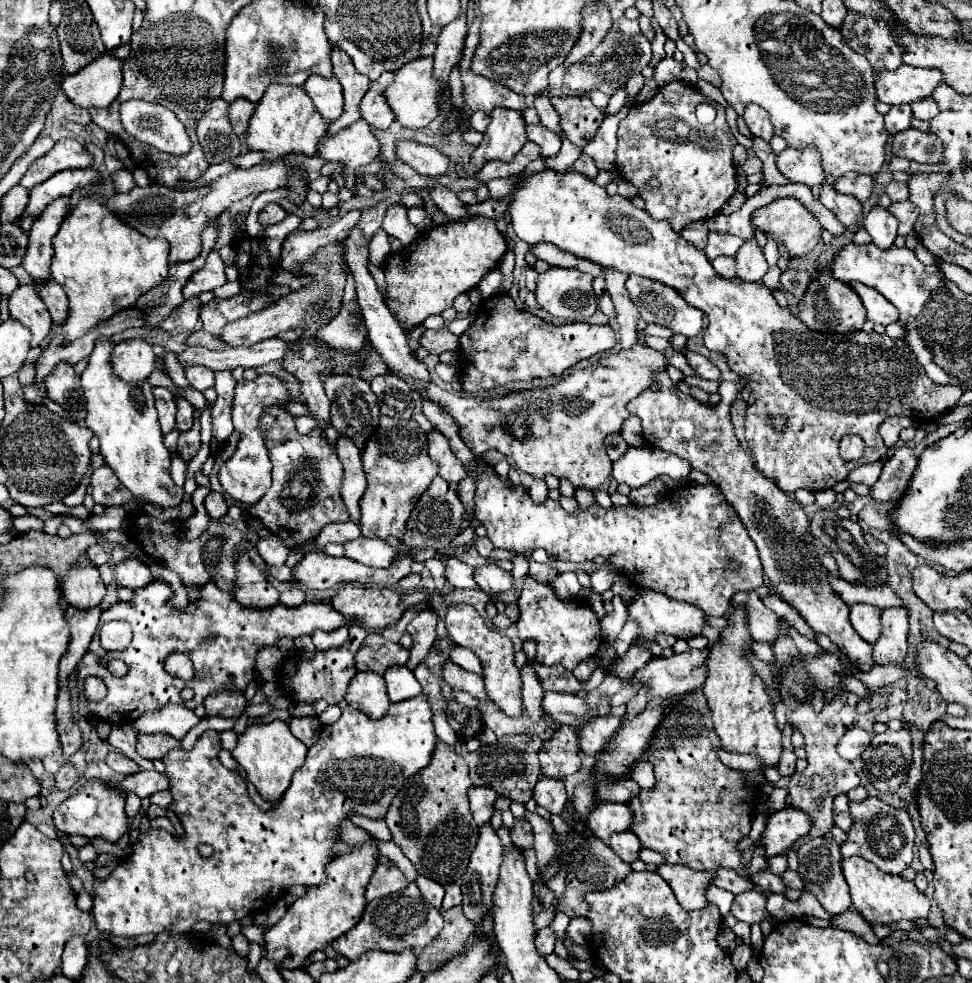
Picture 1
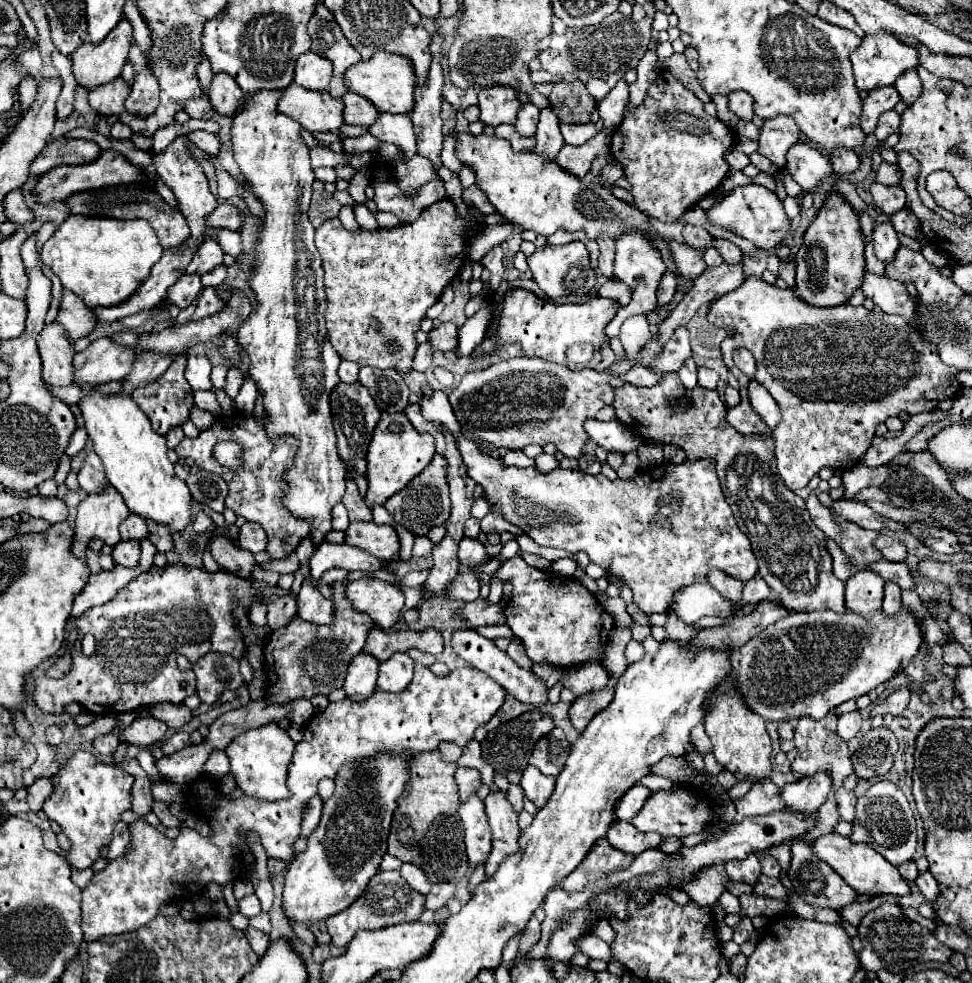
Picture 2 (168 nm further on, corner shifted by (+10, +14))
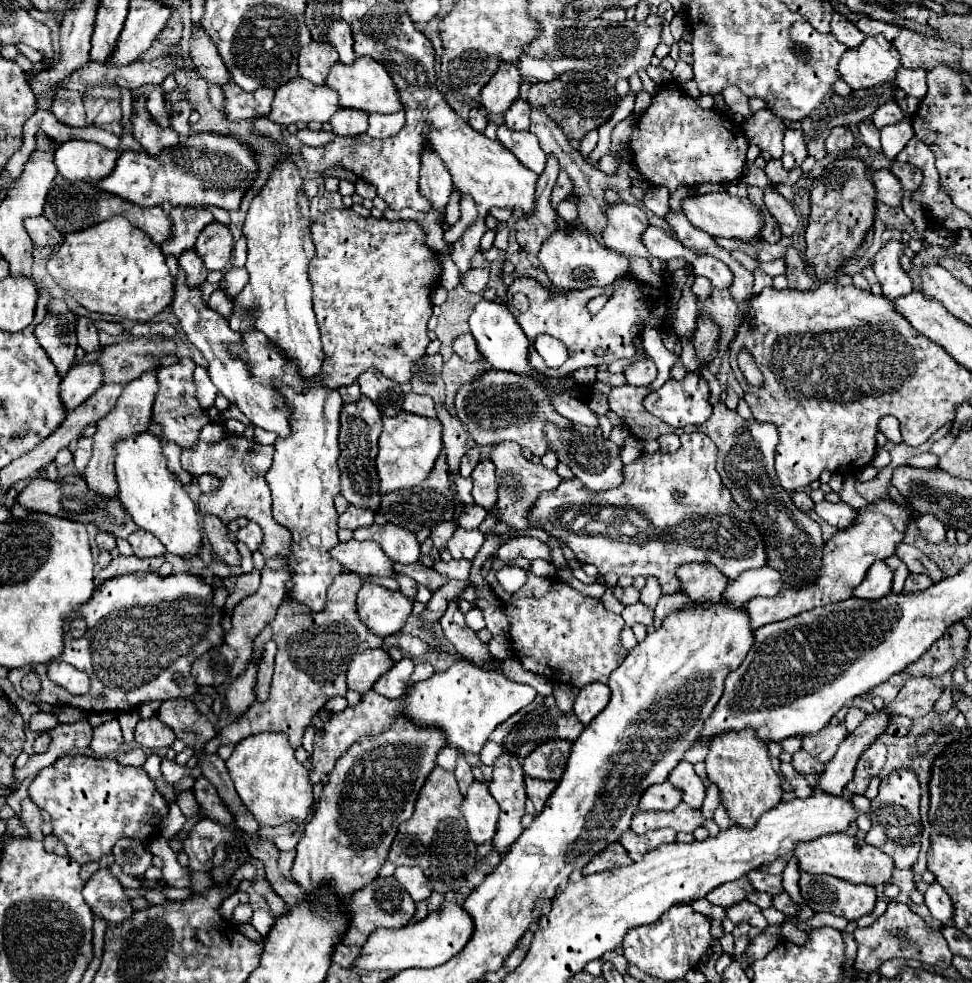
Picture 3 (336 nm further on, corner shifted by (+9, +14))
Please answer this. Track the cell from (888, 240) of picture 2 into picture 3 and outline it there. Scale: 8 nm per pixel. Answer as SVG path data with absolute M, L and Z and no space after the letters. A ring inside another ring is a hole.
M889 240L873 258L873 270L887 298L897 298L913 290L909 274L901 268L901 256L903 256L903 242Z

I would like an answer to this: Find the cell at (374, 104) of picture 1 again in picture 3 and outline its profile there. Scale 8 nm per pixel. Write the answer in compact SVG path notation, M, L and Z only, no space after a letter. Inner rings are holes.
M337 110L329 120L333 132L339 136L357 136L367 130L369 114L361 114L361 110Z

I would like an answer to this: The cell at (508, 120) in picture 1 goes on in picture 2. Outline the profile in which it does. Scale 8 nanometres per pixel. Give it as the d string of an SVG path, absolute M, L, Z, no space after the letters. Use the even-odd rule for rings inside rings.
M490 86L480 90L478 94L478 106L480 106L480 122L484 122L486 126L496 128L498 124L514 124L516 122L516 114L520 110L520 100L518 100L518 92L512 86Z

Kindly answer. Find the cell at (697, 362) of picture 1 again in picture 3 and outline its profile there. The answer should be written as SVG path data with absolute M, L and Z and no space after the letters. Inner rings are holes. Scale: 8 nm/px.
M651 358L633 362L625 370L625 378L627 378L627 384L633 384L633 386L649 386L657 378L657 366Z

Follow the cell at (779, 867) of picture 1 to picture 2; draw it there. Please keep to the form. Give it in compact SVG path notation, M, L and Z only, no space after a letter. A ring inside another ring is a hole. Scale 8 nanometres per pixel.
M776 846L776 850L770 850L770 854L780 862L782 874L786 874L788 868L790 868L790 862L792 862L792 850L790 850L790 846Z

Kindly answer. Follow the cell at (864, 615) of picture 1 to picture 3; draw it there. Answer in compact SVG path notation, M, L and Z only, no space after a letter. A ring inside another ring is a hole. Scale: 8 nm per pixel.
M875 562L867 570L865 582L861 582L861 586L857 586L857 590L853 590L853 596L865 598L865 600L883 598L885 594L891 592L891 580L893 580L893 574L885 566L885 562Z

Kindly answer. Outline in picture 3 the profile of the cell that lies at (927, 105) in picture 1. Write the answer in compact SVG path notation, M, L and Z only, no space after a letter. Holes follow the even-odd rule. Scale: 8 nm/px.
M901 68L897 72L895 84L905 90L907 96L913 98L923 98L927 94L927 84L925 84L925 70L909 70L909 68Z

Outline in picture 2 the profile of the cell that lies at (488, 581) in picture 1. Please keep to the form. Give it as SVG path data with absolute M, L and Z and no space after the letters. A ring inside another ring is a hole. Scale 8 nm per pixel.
M462 538L460 548L458 548L458 560L466 566L478 566L488 560L486 548L478 538Z

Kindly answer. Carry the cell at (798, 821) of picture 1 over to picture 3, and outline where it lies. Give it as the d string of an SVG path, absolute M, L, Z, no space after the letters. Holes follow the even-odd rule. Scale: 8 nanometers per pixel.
M885 712L869 714L865 722L851 732L839 746L837 754L831 758L831 762L825 766L825 772L819 774L817 786L813 788L815 792L825 792L825 794L837 794L841 796L845 784L853 778L853 770L857 764L857 758L861 752L879 736L885 732L889 722L889 716Z

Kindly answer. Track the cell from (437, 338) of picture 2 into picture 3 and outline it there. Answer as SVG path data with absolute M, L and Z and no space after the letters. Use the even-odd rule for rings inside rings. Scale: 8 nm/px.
M461 334L453 340L453 352L459 354L463 360L467 362L475 362L475 360L481 360L481 354L477 352L477 346L473 342L473 336L471 334Z

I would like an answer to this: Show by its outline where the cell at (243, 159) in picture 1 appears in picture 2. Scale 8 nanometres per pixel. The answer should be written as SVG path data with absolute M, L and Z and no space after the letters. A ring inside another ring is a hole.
M194 130L194 132L186 132L186 138L194 143L200 150L208 152L208 154L218 154L220 150L220 142L214 134L206 132L206 130Z

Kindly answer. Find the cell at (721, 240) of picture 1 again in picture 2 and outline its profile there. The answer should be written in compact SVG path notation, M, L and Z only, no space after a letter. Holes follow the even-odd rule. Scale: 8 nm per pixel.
M716 238L714 246L716 246L716 250L720 252L720 256L724 258L726 264L742 264L742 252L736 248L734 242L724 240L724 238Z

